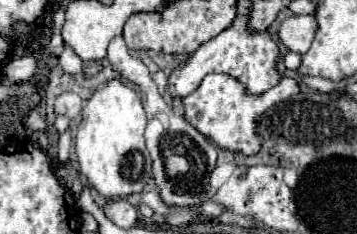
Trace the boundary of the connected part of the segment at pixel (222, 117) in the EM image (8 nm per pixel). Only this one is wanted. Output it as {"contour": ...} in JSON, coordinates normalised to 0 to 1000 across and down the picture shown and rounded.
{"contour":[[[577,321],[566,363],[527,415],[515,415],[515,500],[566,577],[594,594],[611,628],[667,645],[678,662],[711,662],[728,645],[734,594],[717,568],[728,491],[756,466],[756,449],[840,397],[840,355],[824,329],[790,329],[773,372],[711,415],[683,389],[683,363],[633,321]]]}

